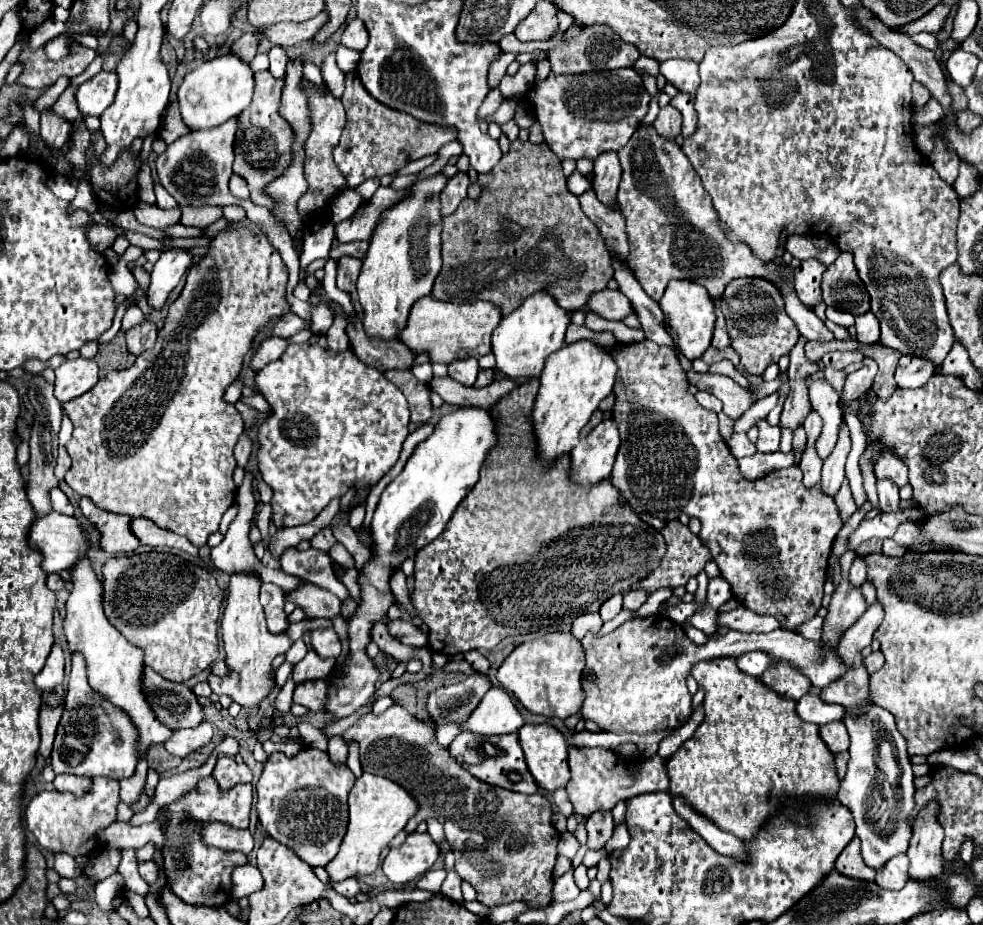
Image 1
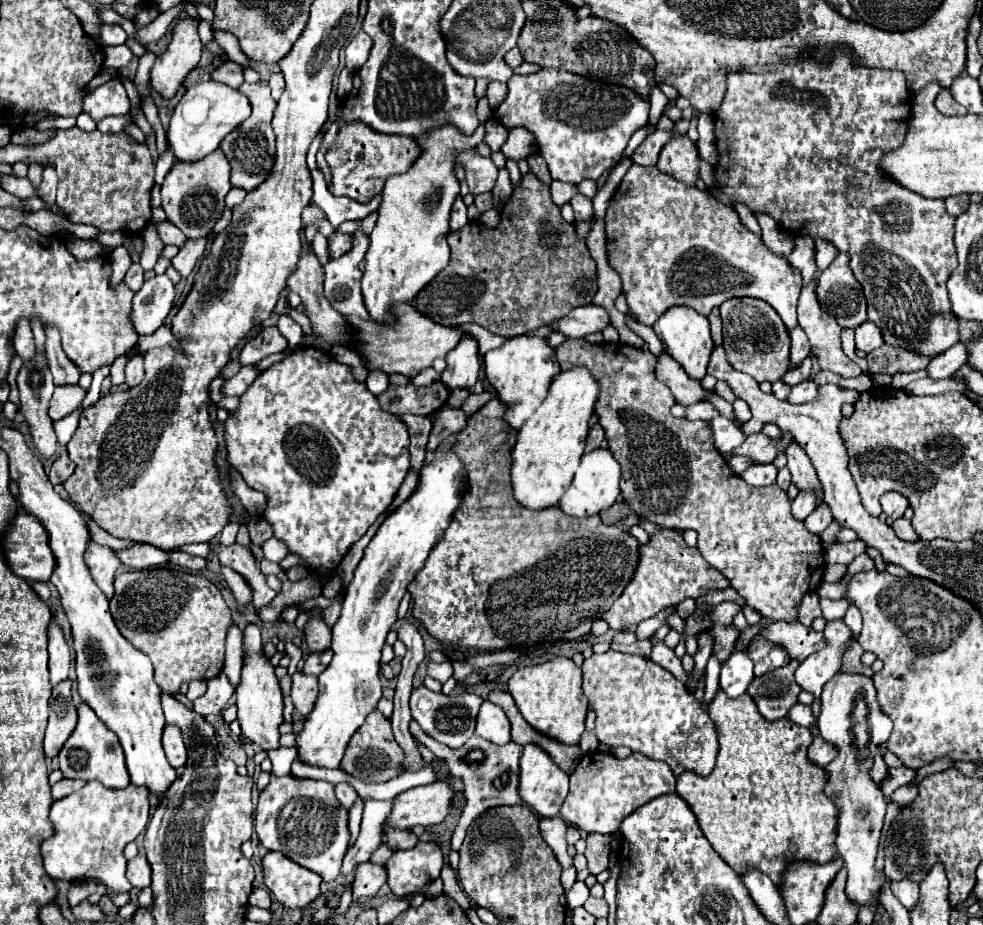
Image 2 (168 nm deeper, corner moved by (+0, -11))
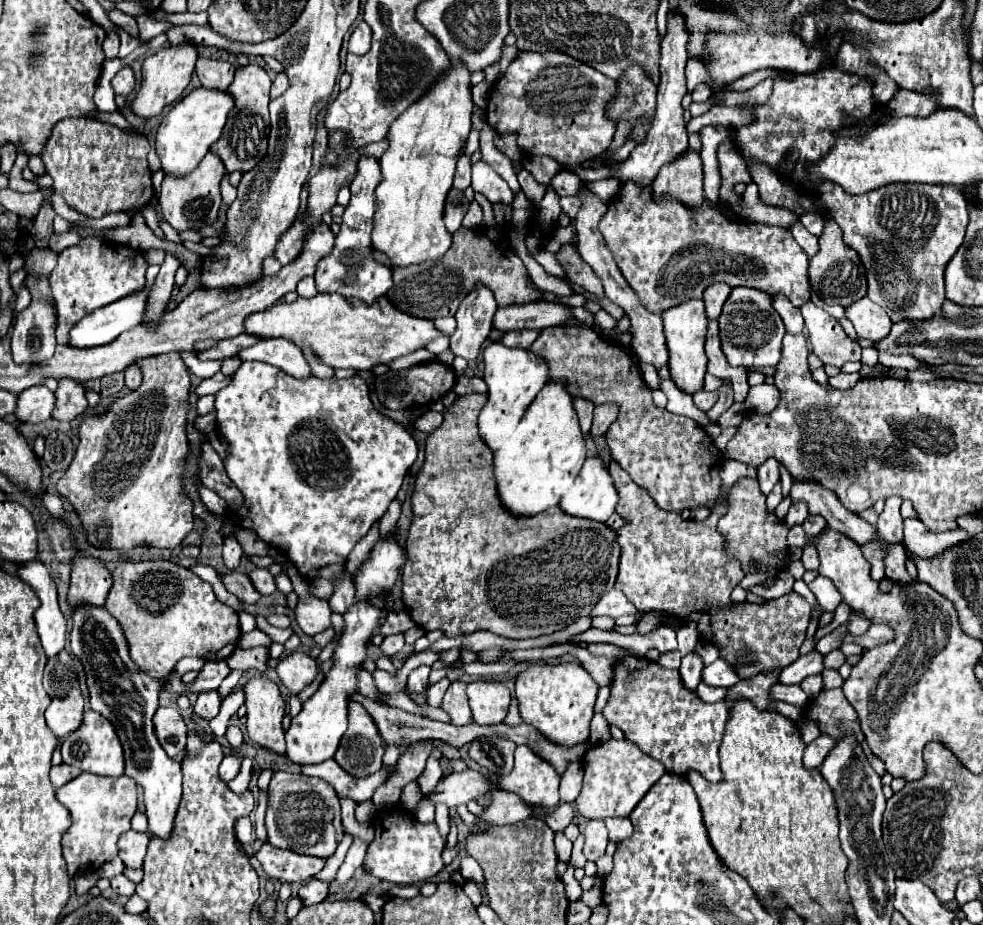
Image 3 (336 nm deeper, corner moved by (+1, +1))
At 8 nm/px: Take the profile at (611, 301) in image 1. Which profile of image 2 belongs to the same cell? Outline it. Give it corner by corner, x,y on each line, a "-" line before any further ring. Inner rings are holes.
588,304
572,310
564,320
556,320
556,324
550,324
552,330
564,334
566,338
582,338
592,332
602,332
604,326
610,324
610,318
604,308

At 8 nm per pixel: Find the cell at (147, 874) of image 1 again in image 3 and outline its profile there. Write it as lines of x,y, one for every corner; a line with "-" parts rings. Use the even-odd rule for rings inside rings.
133,830
125,832
119,838
119,858
123,860
127,868
143,868
143,858
147,854
147,842
149,842
147,834
139,834

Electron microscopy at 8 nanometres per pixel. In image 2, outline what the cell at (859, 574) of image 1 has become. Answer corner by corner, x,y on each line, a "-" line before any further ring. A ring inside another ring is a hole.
850,606
848,612
846,612
846,616
844,616
844,622
846,622
848,628
852,630
852,636
856,638
856,636
860,634
860,630
862,630
862,616
860,616
860,612

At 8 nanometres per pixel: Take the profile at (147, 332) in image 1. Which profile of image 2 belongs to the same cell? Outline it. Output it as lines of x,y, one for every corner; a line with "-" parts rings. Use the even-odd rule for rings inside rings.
134,356
126,364
126,386
134,388
136,384
142,382
142,378
144,378
144,360
142,356

